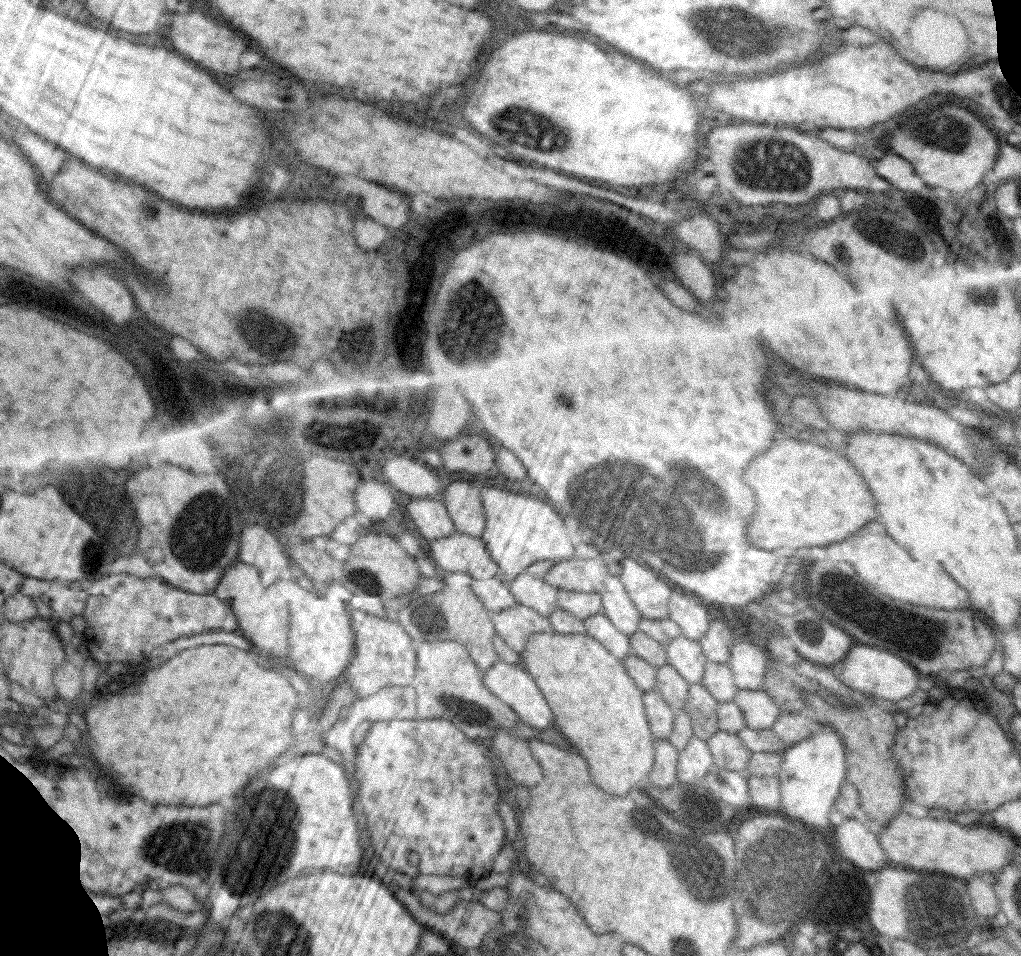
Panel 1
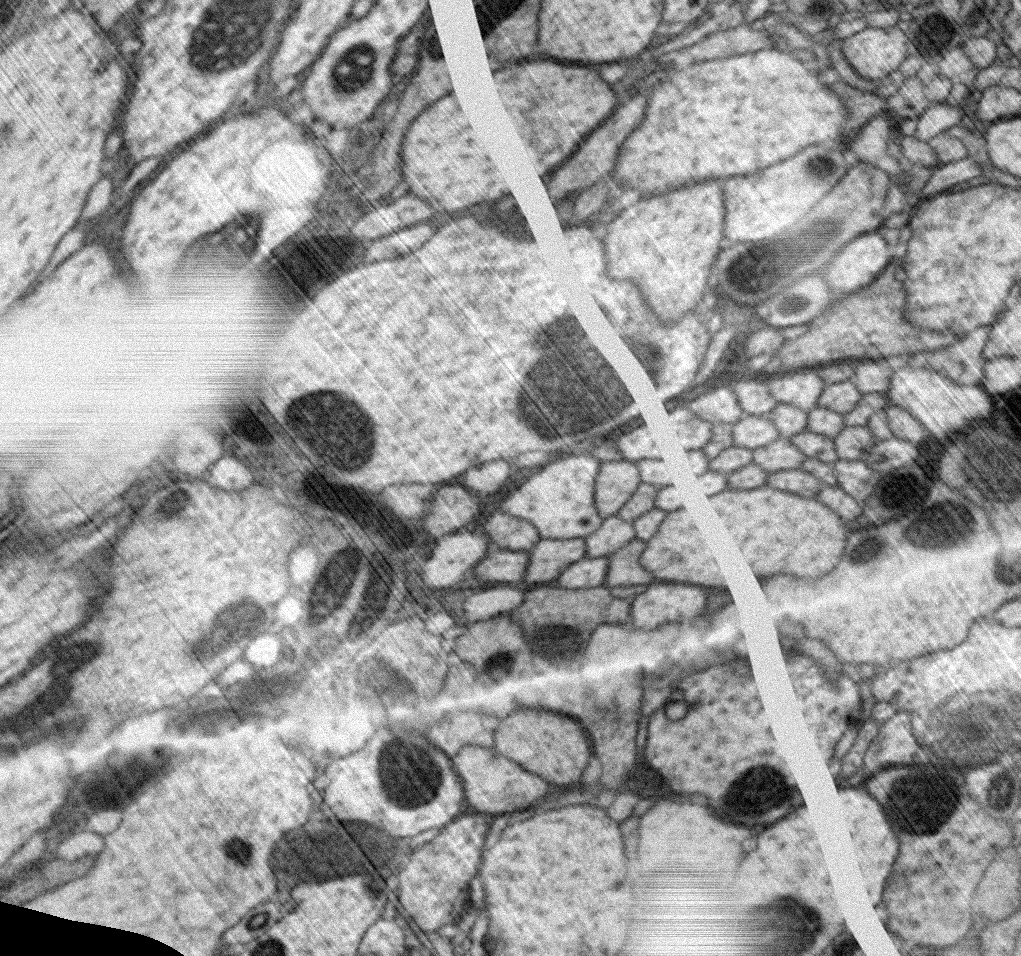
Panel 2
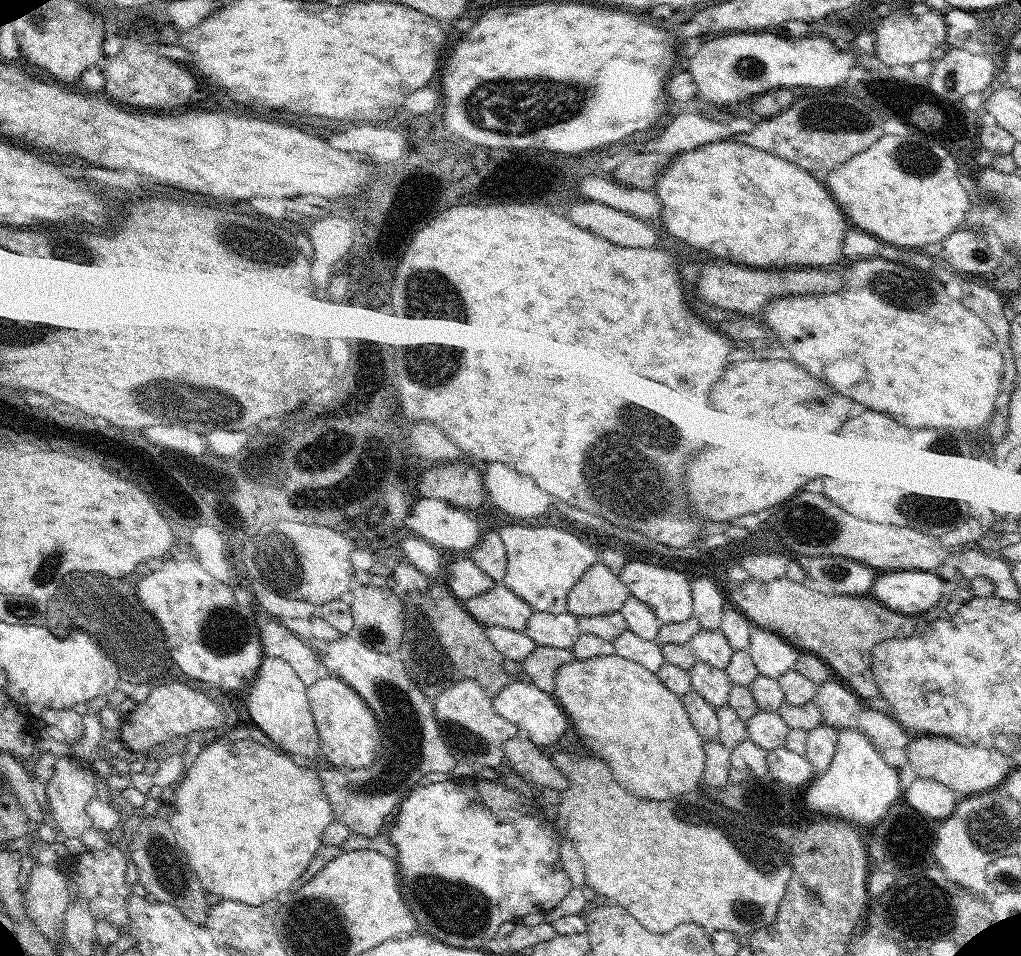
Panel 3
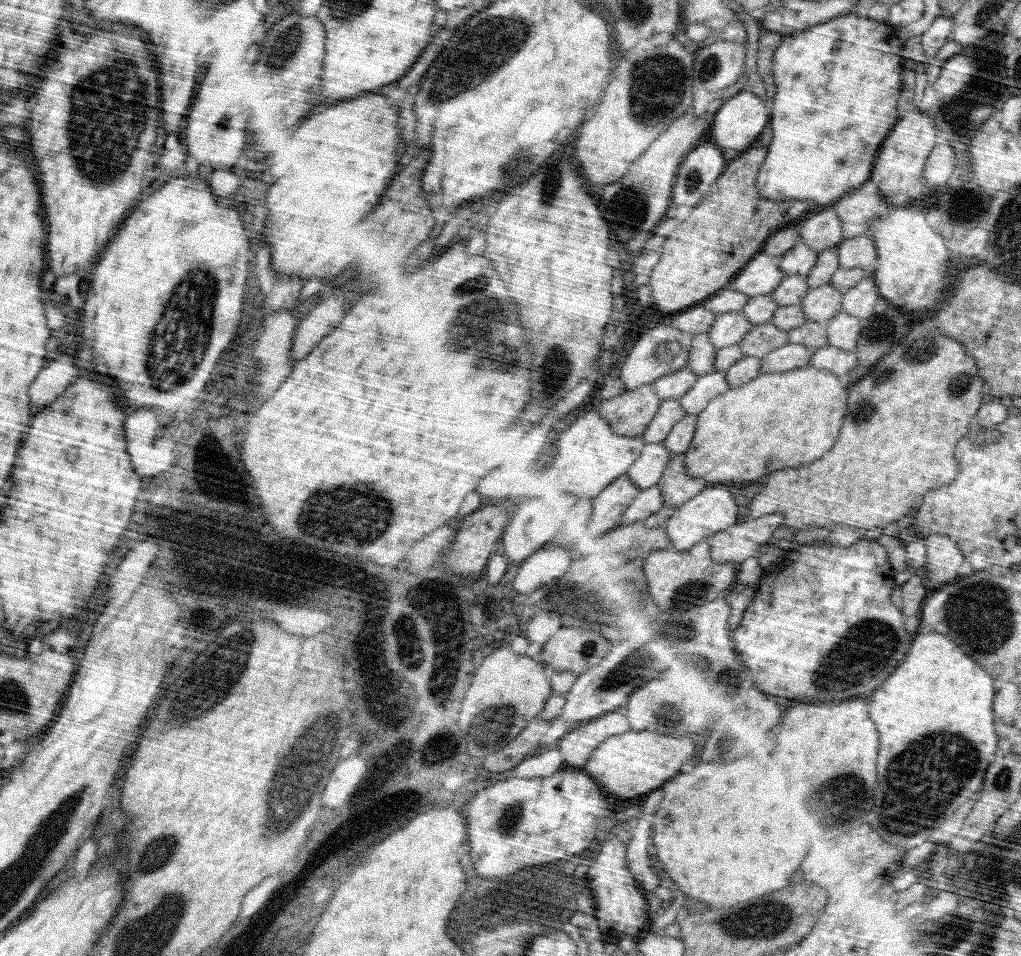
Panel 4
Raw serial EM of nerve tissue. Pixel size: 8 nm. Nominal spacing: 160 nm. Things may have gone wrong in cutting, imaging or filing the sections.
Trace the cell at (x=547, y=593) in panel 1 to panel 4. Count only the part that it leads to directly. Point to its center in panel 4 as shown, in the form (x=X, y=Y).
(x=644, y=472)

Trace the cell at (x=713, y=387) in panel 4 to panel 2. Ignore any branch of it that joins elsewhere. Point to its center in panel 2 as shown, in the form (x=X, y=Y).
(x=668, y=496)

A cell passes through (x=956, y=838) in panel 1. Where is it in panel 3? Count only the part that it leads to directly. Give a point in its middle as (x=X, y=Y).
(x=972, y=768)

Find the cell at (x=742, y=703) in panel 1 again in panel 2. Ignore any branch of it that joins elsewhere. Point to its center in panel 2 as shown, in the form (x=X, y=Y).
(x=841, y=398)

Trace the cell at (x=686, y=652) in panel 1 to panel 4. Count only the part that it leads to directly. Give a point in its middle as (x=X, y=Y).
(x=728, y=329)

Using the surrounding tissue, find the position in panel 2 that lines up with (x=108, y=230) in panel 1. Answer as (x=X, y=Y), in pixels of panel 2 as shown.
(x=88, y=694)

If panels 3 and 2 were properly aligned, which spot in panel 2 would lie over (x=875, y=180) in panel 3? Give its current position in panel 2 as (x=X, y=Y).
(x=564, y=23)

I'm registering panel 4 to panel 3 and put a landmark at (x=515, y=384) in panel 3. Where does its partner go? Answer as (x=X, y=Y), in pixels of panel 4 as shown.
(x=419, y=443)

